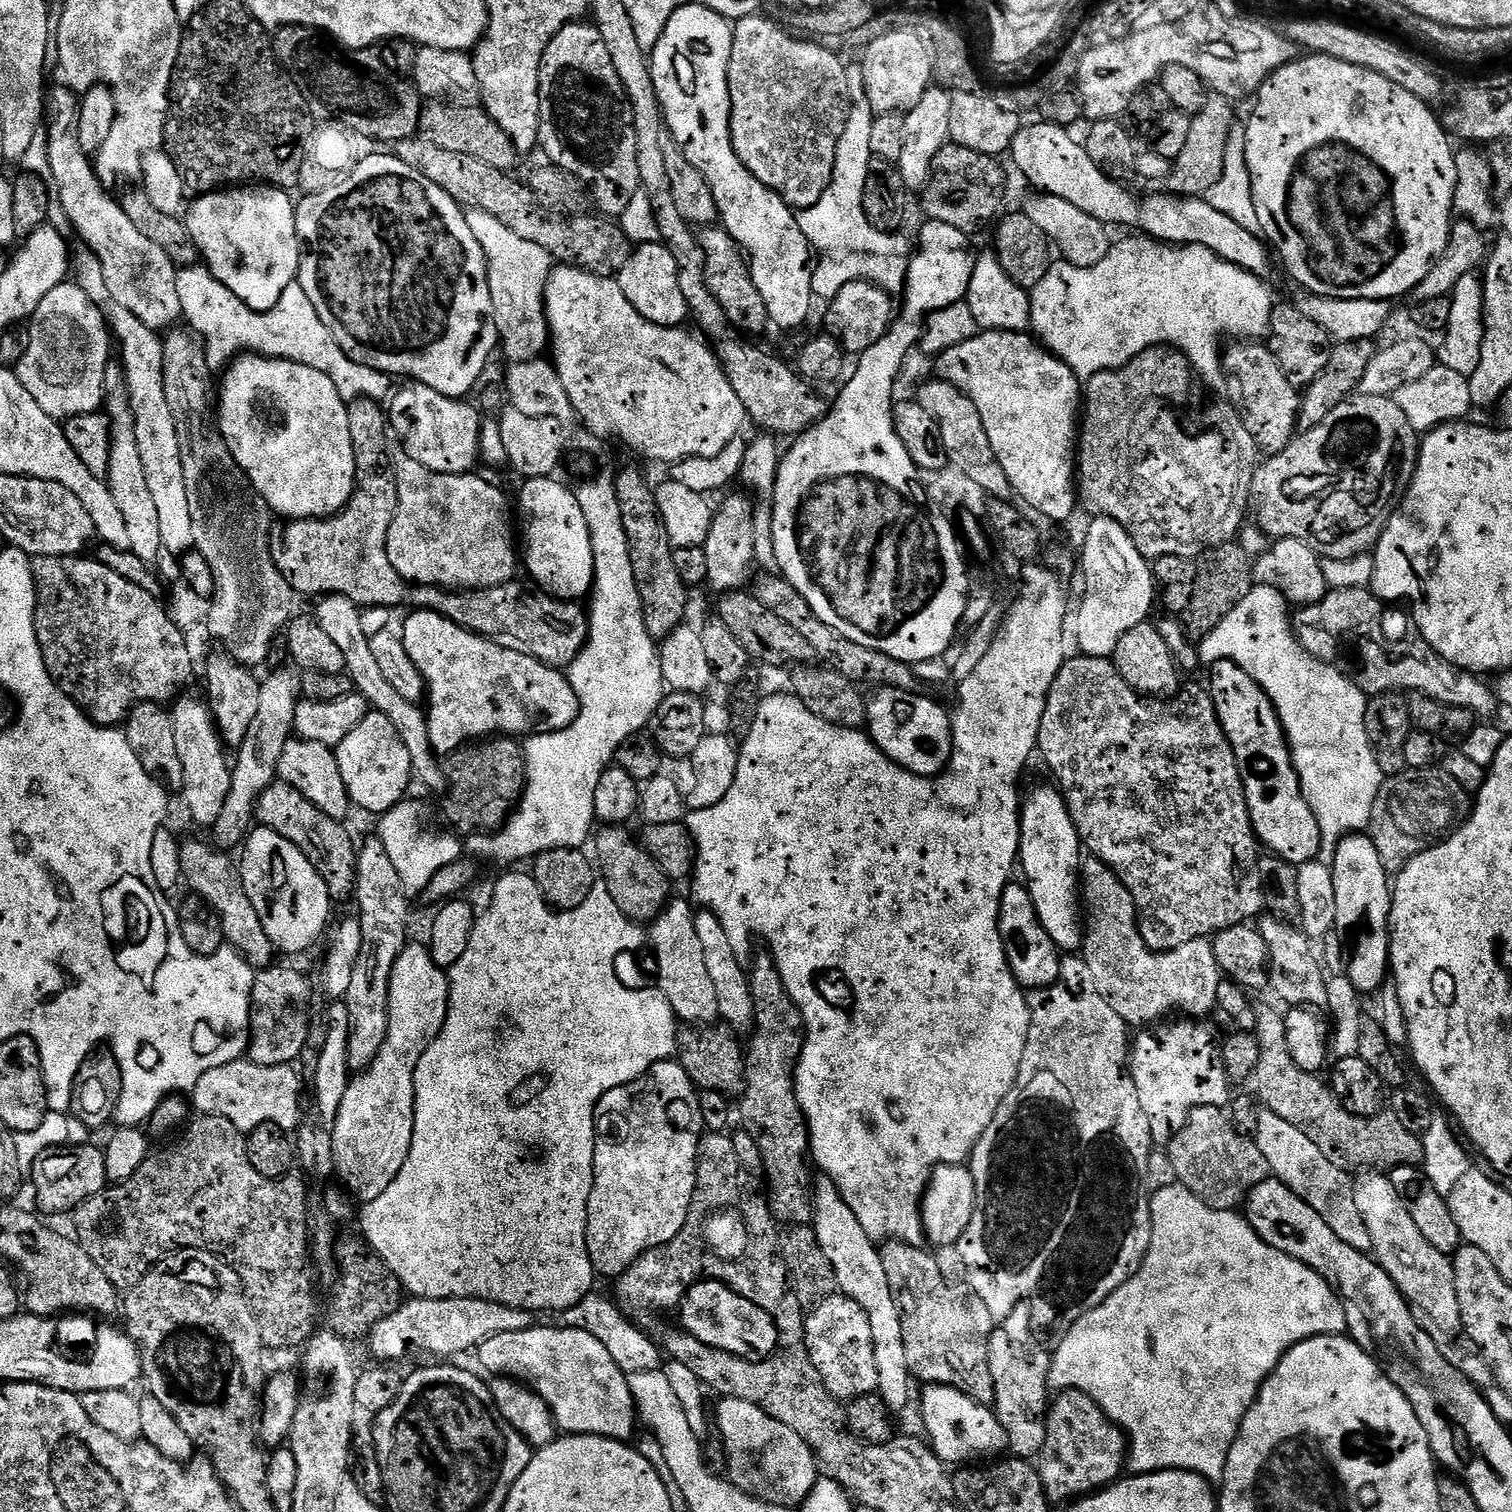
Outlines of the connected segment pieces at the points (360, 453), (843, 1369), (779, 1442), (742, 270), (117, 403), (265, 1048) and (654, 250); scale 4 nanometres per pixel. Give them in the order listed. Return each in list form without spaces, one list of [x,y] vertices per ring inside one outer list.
[[[356,398],[356,401],[351,401],[348,404],[348,417],[350,418],[350,442],[354,446],[354,454],[356,455],[356,490],[353,492],[350,502],[344,508],[343,512],[338,516],[329,516],[326,520],[293,520],[285,523],[283,526],[284,533],[273,539],[272,542],[272,557],[278,566],[280,573],[286,578],[286,582],[292,587],[293,593],[297,597],[300,596],[316,596],[315,598],[323,598],[326,596],[345,596],[354,602],[361,609],[365,608],[391,608],[399,609],[398,606],[408,596],[410,591],[409,585],[398,574],[398,570],[394,570],[394,566],[388,557],[388,528],[392,524],[392,519],[396,513],[396,503],[398,502],[398,490],[396,489],[396,473],[394,471],[394,463],[388,457],[388,436],[390,440],[390,432],[386,427],[386,412],[383,407],[379,408],[372,400],[360,400],[364,398]]]
[[[837,1294],[823,1300],[807,1316],[803,1347],[808,1353],[809,1364],[816,1367],[830,1395],[841,1402],[851,1402],[859,1396],[873,1395],[878,1389],[878,1366],[874,1362],[874,1342],[870,1338],[870,1318],[866,1318],[866,1310],[862,1310],[862,1306],[858,1306],[858,1302],[848,1296]]]
[[[729,1396],[719,1403],[716,1424],[720,1427],[717,1428],[718,1434],[724,1439],[724,1449],[728,1455],[727,1479],[736,1488],[760,1500],[786,1506],[789,1510],[799,1509],[810,1490],[814,1490],[818,1479],[818,1461],[812,1447],[802,1442],[790,1426],[766,1414],[766,1410],[754,1402]]]
[[[709,226],[699,229],[698,241],[706,260],[706,286],[710,286],[710,294],[718,298],[718,306],[726,310],[733,328],[744,334],[752,334],[748,332],[760,332],[764,327],[769,327],[766,302],[762,302],[762,294],[758,294],[758,286],[754,286],[749,261],[735,238],[722,226]]]
[[[109,363],[104,387],[108,393],[105,405],[116,423],[112,427],[112,450],[106,483],[110,494],[114,494],[114,502],[118,502],[118,510],[122,510],[122,518],[126,521],[126,530],[130,534],[130,550],[135,556],[142,558],[142,562],[152,566],[162,556],[164,543],[158,534],[158,509],[154,507],[154,498],[146,483],[146,470],[142,470],[142,454],[138,454],[138,438],[132,426],[126,424],[131,411],[131,400],[124,380],[124,370],[119,363]]]
[[[269,966],[256,972],[252,991],[252,1031],[248,1037],[247,1059],[258,1066],[295,1065],[302,1050],[308,1047],[308,1029],[312,1027],[312,988],[308,980],[296,968],[276,968]]]
[[[663,243],[639,245],[625,262],[618,279],[622,294],[630,298],[634,310],[638,310],[642,318],[663,328],[675,328],[689,319],[686,298],[682,298],[682,290],[678,287],[678,266],[674,262],[674,254],[670,254]]]

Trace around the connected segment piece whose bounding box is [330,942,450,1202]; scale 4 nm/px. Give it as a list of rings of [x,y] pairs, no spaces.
[[[409,943],[402,950],[402,954],[398,954],[398,962],[394,962],[394,970],[390,974],[390,1026],[388,1027],[388,1033],[386,1034],[386,1042],[382,1042],[382,1050],[378,1050],[378,1054],[374,1058],[374,1062],[371,1066],[364,1069],[363,1072],[353,1075],[351,1079],[349,1079],[346,1094],[342,1094],[342,1106],[338,1106],[336,1120],[330,1125],[330,1132],[332,1132],[332,1160],[336,1163],[337,1174],[340,1175],[341,1182],[339,1181],[339,1183],[343,1185],[343,1187],[347,1189],[357,1201],[360,1199],[360,1202],[367,1202],[374,1198],[378,1198],[382,1194],[386,1194],[386,1186],[390,1186],[390,1182],[394,1182],[394,1178],[398,1178],[398,1174],[402,1170],[402,1166],[410,1154],[410,1146],[412,1145],[412,1139],[414,1138],[414,1070],[418,1066],[422,1054],[426,1054],[426,1050],[434,1042],[434,1038],[438,1038],[438,1034],[446,1022],[449,987],[447,971],[436,965],[432,953],[428,951],[423,943]]]

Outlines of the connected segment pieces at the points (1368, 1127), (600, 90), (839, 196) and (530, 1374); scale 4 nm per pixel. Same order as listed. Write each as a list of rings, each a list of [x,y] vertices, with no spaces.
[[[1261,1011],[1256,1018],[1256,1031],[1254,1033],[1257,1042],[1260,1044],[1261,1057],[1258,1058],[1257,1068],[1254,1073],[1254,1083],[1256,1082],[1255,1095],[1259,1103],[1265,1109],[1267,1107],[1280,1120],[1285,1120],[1289,1124],[1293,1133],[1301,1132],[1306,1134],[1308,1142],[1322,1154],[1335,1168],[1347,1170],[1347,1168],[1359,1169],[1363,1166],[1368,1170],[1391,1170],[1401,1168],[1403,1164],[1413,1166],[1423,1165],[1424,1162],[1424,1141],[1421,1137],[1410,1134],[1402,1122],[1390,1110],[1381,1111],[1378,1116],[1355,1116],[1349,1108],[1340,1103],[1340,1099],[1332,1093],[1331,1087],[1327,1083],[1320,1081],[1321,1077],[1314,1072],[1304,1072],[1302,1066],[1290,1058],[1288,1047],[1286,1046],[1286,1026],[1284,1016],[1276,1012]]]
[[[595,23],[568,24],[546,46],[540,63],[540,134],[539,147],[557,168],[574,174],[584,187],[593,205],[601,208],[608,218],[618,218],[630,206],[630,198],[641,191],[638,174],[638,138],[634,134],[634,114],[626,90],[614,70],[610,50],[602,42],[602,34]]]
[[[853,99],[850,118],[846,118],[846,130],[842,130],[842,138],[838,138],[838,154],[830,186],[814,206],[803,209],[798,216],[802,234],[808,239],[808,247],[814,253],[812,294],[819,299],[821,296],[824,302],[831,302],[842,286],[855,280],[878,284],[889,294],[904,291],[910,244],[908,248],[903,235],[879,232],[870,226],[864,213],[866,178],[874,168],[870,126],[874,126],[876,117],[877,113],[873,112],[868,100]]]
[[[529,1326],[517,1332],[498,1334],[478,1349],[480,1364],[488,1372],[496,1372],[500,1378],[515,1378],[528,1385],[550,1406],[561,1433],[573,1436],[604,1436],[608,1440],[631,1441],[638,1429],[636,1403],[630,1394],[627,1375],[611,1358],[606,1346],[580,1329],[559,1326],[560,1328],[535,1328]]]

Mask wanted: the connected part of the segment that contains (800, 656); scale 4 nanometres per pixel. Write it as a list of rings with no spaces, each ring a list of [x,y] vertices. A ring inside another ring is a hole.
[[[751,591],[726,592],[719,600],[720,605],[714,610],[715,615],[726,624],[730,634],[753,661],[758,660],[761,665],[769,664],[787,669],[793,666],[792,664],[808,664],[817,659],[813,646],[810,646],[789,623],[782,622],[777,614],[762,605]]]

